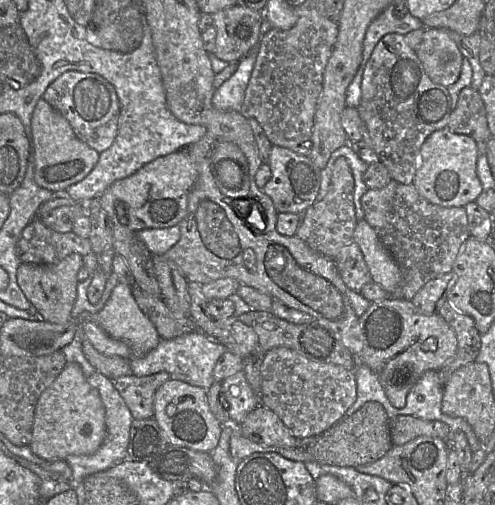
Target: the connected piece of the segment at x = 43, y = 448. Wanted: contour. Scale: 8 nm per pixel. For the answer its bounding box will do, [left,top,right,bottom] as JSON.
[29,362,106,461]

